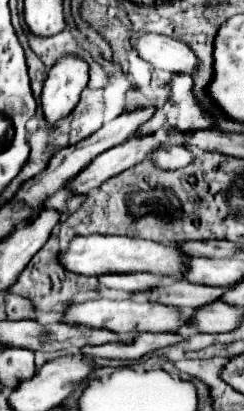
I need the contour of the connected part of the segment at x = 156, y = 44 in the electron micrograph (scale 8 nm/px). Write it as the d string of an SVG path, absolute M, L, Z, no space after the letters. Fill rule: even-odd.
M133 32L133 44L131 48L147 62L151 62L157 70L163 72L187 72L191 74L197 58L191 52L191 48L179 40L173 40L163 34L155 32Z

